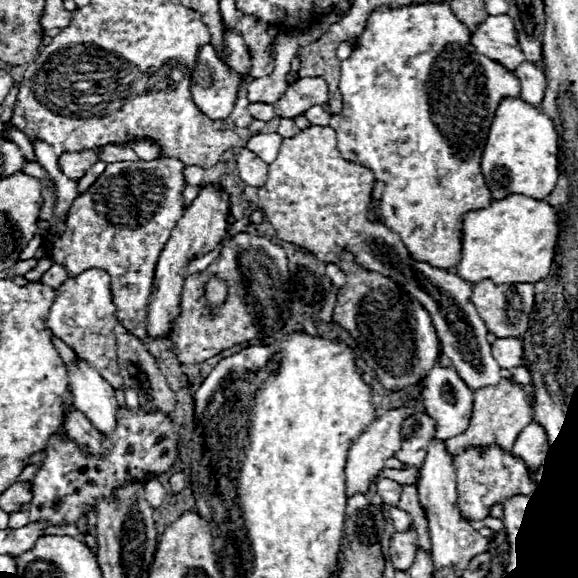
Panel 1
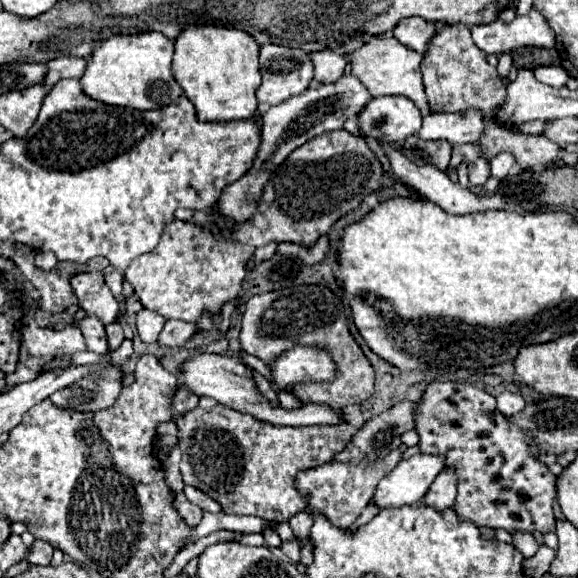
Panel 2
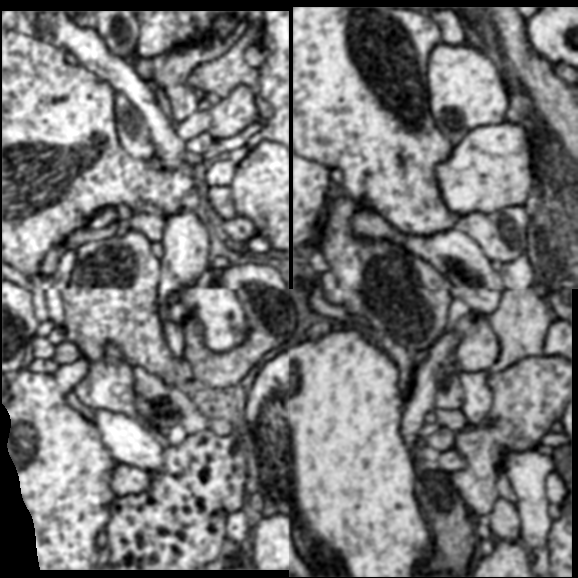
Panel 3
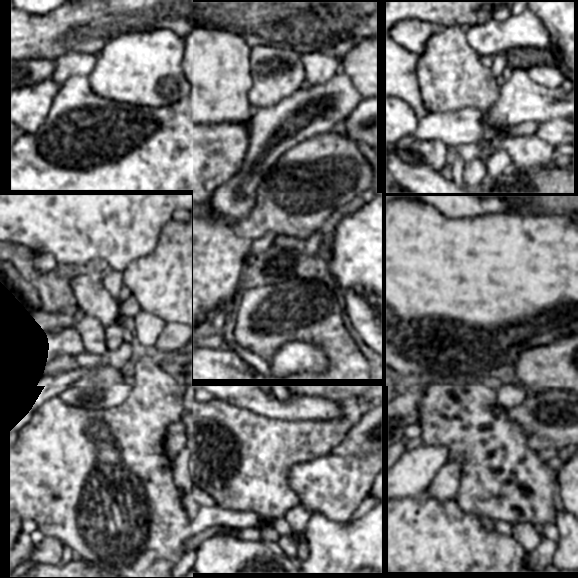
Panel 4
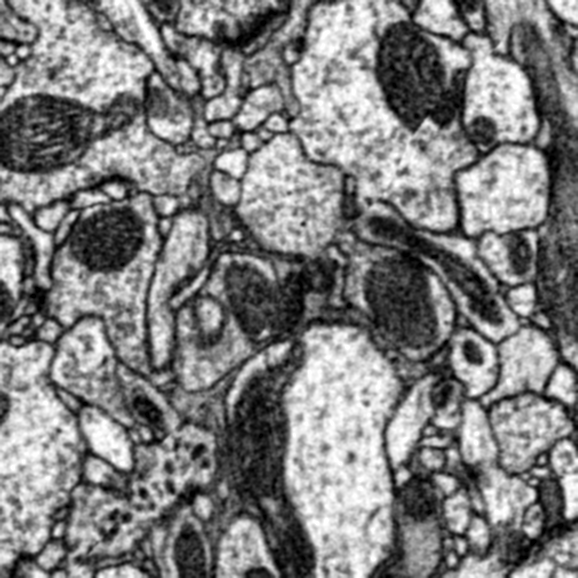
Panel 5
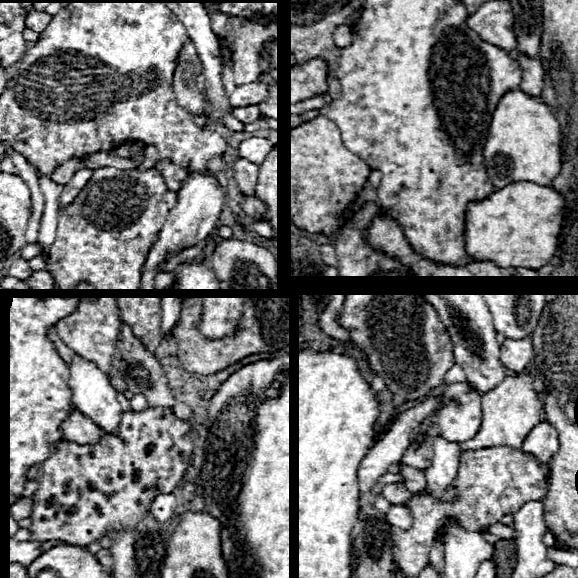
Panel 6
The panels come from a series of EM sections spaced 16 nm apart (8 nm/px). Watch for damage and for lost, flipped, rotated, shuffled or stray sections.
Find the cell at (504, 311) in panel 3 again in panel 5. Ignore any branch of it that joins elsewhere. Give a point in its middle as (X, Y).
(525, 360)

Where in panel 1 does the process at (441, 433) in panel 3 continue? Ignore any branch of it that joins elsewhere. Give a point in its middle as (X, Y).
(389, 491)

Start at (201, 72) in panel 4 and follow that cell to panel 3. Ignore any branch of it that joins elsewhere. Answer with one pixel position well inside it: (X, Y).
(493, 169)

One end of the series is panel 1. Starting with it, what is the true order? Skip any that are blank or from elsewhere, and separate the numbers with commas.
1, 5, 4, 2, 6, 3

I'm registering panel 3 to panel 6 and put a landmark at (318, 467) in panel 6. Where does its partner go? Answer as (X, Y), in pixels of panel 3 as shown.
(361, 442)

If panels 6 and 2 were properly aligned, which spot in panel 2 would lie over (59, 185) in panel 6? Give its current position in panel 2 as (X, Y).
(203, 516)

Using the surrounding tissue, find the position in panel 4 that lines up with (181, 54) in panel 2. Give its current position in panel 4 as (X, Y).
(192, 51)

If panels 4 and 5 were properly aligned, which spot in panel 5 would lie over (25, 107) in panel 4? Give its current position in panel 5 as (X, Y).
(436, 9)

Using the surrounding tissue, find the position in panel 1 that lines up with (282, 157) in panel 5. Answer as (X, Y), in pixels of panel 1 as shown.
(316, 150)

